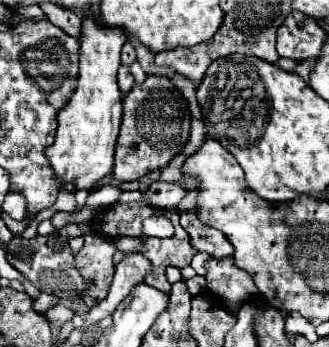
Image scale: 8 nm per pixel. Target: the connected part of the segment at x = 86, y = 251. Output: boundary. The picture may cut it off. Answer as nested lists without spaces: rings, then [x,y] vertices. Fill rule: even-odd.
[[[87,234],[85,246],[75,254],[75,268],[79,268],[79,272],[95,284],[85,298],[85,304],[89,308],[107,296],[115,270],[113,254],[115,244],[99,234]]]

